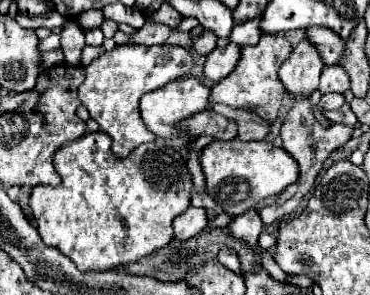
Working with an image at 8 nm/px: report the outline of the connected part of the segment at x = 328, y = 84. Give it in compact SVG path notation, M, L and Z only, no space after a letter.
M326 66L320 76L320 92L322 94L328 94L328 92L344 94L346 90L350 90L350 78L344 72L344 68L342 66Z

